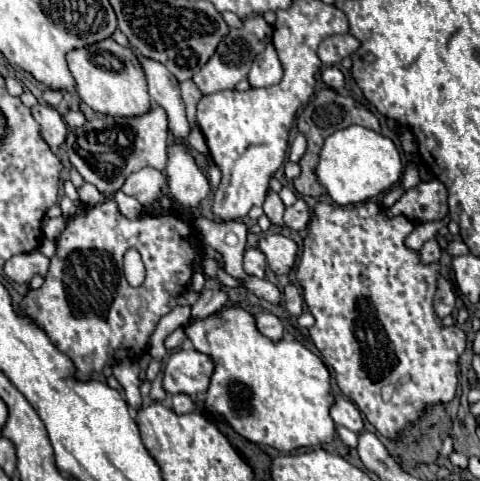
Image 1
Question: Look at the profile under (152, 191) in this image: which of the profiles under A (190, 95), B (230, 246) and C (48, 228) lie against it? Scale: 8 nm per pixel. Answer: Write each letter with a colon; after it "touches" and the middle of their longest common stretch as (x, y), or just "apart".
A: apart
B: apart
C: apart

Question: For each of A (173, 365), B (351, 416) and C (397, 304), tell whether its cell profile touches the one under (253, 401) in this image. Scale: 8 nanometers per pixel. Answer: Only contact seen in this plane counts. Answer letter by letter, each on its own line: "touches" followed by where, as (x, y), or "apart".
A: touches (213, 366)
B: touches (330, 408)
C: touches (327, 367)

